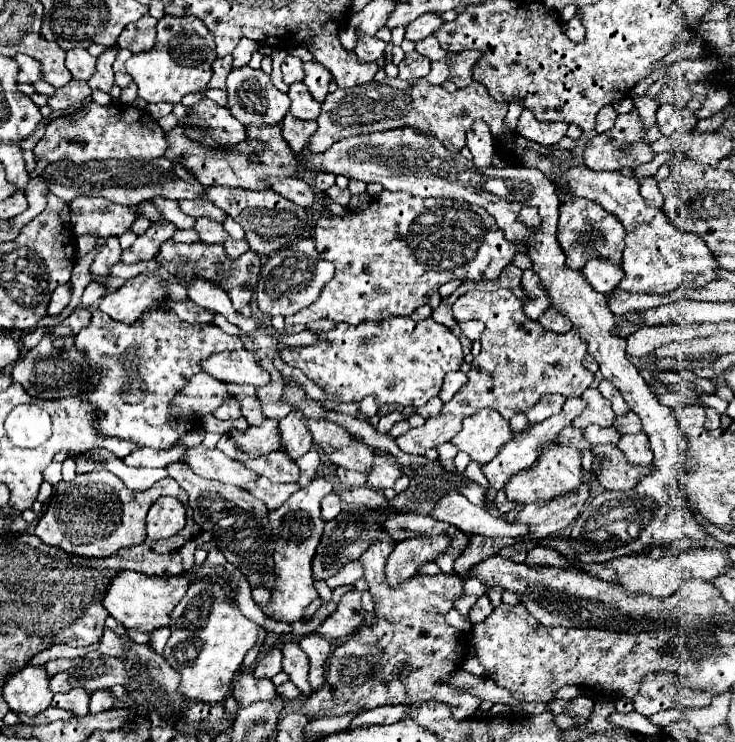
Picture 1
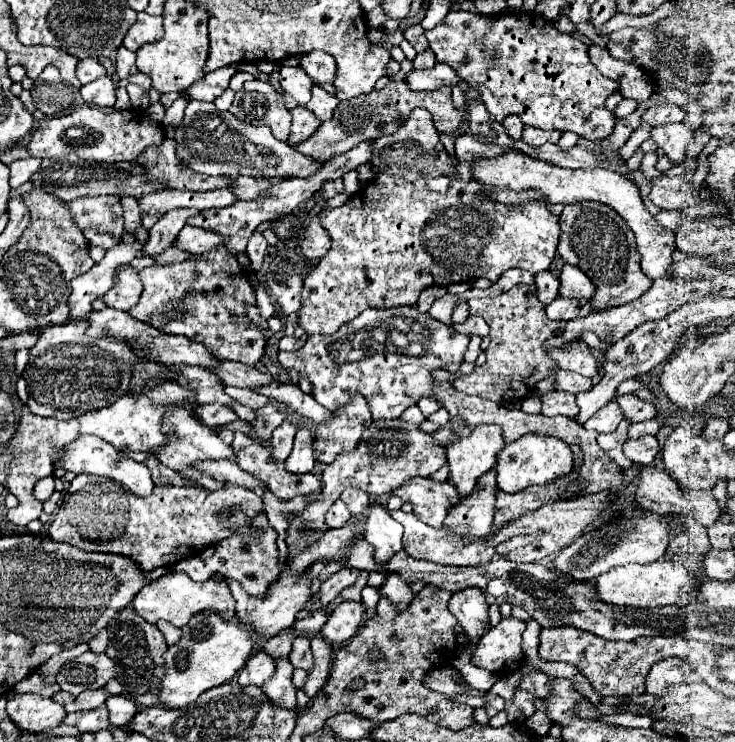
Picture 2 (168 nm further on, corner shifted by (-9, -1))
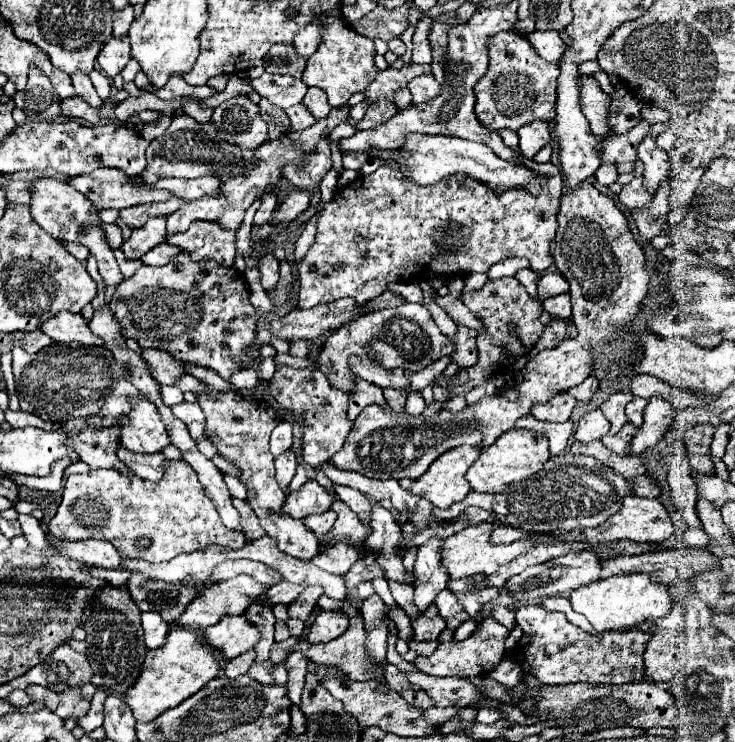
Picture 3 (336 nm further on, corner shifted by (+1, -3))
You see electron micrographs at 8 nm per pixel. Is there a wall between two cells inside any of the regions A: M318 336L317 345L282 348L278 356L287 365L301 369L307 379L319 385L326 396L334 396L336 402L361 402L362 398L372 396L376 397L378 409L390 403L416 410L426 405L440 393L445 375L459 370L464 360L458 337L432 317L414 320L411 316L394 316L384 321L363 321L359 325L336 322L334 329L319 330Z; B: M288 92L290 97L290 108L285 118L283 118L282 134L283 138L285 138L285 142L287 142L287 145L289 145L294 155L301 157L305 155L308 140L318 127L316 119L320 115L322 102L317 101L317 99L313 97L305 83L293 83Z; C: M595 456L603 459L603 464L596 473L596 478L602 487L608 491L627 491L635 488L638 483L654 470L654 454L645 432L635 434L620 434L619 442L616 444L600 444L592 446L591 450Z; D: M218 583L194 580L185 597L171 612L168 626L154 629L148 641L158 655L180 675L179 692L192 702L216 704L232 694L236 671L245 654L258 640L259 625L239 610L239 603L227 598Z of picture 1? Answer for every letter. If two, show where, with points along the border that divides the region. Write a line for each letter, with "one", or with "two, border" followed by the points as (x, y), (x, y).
A: one
B: two, border (289, 112), (301, 119), (315, 120)
C: two, border (616, 444), (616, 447), (632, 463), (642, 466), (651, 464)
D: two, border (168, 625), (170, 634), (162, 654)

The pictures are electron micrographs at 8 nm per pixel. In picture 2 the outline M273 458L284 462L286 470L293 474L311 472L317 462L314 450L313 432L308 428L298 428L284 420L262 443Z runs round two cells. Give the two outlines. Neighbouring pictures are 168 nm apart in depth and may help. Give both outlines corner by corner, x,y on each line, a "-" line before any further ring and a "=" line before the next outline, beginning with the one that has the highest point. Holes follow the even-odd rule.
284,420
280,426
277,426
262,445
269,450
273,458
280,462
285,462
293,449
293,441
298,427
=
298,428
293,441
293,449
284,464
293,474
311,472
317,462
314,450
313,432
308,428

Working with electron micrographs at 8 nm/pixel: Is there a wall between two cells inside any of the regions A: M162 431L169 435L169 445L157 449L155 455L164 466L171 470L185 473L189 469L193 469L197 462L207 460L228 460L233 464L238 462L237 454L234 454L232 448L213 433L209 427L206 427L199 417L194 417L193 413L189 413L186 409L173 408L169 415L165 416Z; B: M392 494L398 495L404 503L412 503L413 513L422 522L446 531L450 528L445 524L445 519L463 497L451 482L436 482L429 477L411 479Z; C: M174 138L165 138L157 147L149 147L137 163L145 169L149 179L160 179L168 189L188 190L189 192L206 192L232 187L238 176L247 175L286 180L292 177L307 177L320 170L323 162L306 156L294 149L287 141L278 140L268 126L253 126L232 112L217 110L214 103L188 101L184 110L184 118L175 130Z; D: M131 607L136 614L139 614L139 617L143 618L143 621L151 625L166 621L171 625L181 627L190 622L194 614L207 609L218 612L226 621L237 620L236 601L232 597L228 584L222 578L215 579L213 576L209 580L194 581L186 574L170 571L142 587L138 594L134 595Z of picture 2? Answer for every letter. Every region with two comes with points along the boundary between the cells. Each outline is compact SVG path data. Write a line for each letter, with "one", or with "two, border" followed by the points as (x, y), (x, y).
A: one
B: one
C: two, border (174, 138), (177, 156), (195, 171), (215, 176), (227, 175), (234, 179)
D: one

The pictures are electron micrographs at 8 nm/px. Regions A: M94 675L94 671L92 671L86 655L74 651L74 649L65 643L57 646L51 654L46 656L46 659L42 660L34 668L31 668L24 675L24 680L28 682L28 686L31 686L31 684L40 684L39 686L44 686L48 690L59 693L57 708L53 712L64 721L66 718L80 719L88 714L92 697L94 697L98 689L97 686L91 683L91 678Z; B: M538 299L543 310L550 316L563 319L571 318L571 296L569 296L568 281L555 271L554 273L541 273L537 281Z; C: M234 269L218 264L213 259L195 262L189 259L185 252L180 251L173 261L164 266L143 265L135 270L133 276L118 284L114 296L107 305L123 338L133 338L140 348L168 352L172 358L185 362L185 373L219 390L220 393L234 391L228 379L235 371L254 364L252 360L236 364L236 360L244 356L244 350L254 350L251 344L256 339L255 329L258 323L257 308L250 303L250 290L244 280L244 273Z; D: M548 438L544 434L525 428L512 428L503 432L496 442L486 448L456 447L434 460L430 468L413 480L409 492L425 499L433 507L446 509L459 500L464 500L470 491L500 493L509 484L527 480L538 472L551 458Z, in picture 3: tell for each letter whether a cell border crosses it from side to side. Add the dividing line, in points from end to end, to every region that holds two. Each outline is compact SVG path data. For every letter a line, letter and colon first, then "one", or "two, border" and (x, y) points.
A: two, border (90, 682), (72, 687), (68, 686), (59, 693)
B: two, border (568, 293), (558, 293), (541, 301)
C: two, border (186, 364), (190, 362), (204, 365), (227, 380)
D: two, border (482, 448), (476, 459), (463, 474), (471, 490)

